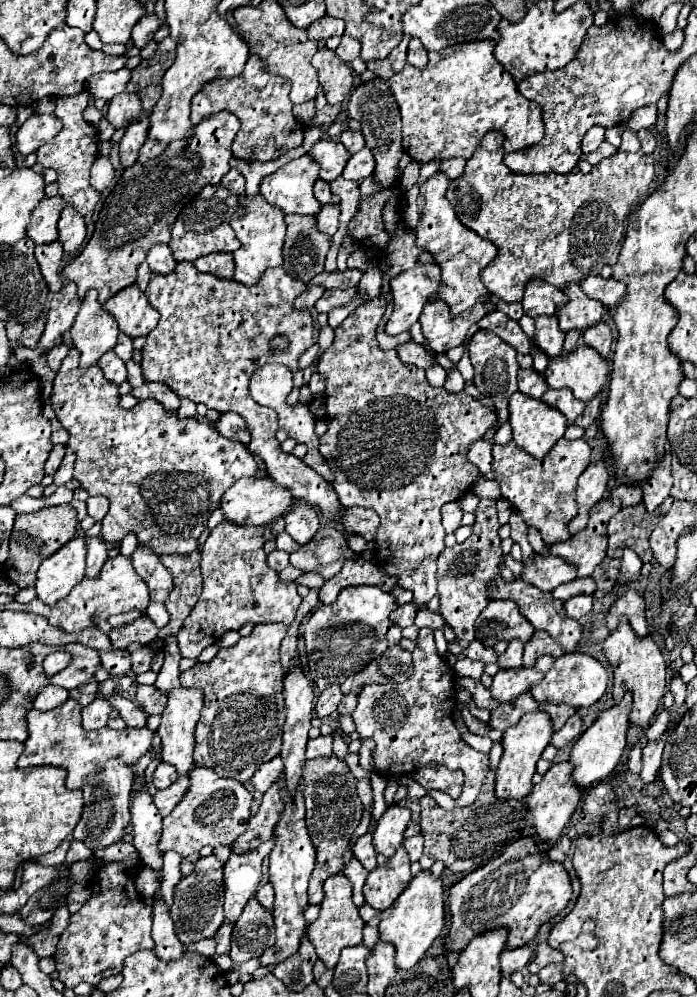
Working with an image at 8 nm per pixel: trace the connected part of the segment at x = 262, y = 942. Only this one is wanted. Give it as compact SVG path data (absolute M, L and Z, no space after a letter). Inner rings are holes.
M251 899L243 907L241 917L233 927L231 959L235 963L259 957L275 943L273 915L259 901Z

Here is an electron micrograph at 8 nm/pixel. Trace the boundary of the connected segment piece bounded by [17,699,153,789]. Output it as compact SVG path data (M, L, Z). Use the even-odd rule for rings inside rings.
M67 699L61 707L51 711L31 709L27 713L27 741L25 749L17 761L17 767L33 767L33 765L55 765L67 771L67 789L83 789L83 785L103 769L103 765L111 759L123 759L125 765L133 771L139 759L149 751L153 731L149 729L121 729L113 731L109 727L99 731L85 731L81 727L81 707L77 701Z

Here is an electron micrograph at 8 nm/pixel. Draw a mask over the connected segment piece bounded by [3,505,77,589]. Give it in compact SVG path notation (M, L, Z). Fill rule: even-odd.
M71 505L45 507L33 515L17 515L9 541L9 559L3 565L5 577L11 583L19 585L21 589L33 587L41 561L45 561L45 557L51 557L57 549L61 549L67 541L71 541L75 529L77 529L77 513Z

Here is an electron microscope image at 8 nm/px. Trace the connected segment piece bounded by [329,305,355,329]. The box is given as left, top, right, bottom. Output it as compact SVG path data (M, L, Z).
M349 305L349 307L339 307L339 309L333 309L331 313L329 313L329 325L335 329L335 327L339 327L341 325L341 321L347 317L347 315L351 315L355 311L355 305Z

